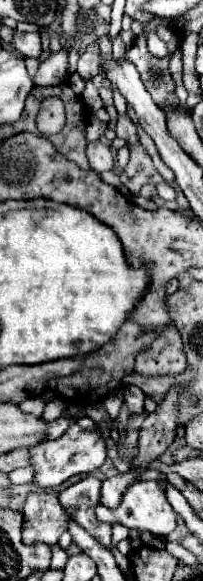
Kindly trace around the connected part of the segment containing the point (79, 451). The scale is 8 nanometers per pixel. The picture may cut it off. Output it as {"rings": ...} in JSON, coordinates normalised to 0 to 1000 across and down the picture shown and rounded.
{"rings":[[[374,725],[345,728],[335,742],[305,752],[266,759],[207,759],[148,773],[148,804],[167,807],[167,835],[197,842],[286,838],[296,831],[384,814],[453,814],[463,807],[502,804],[512,793],[522,793],[522,766],[493,752],[493,742],[473,735],[414,742],[384,735]]]}

